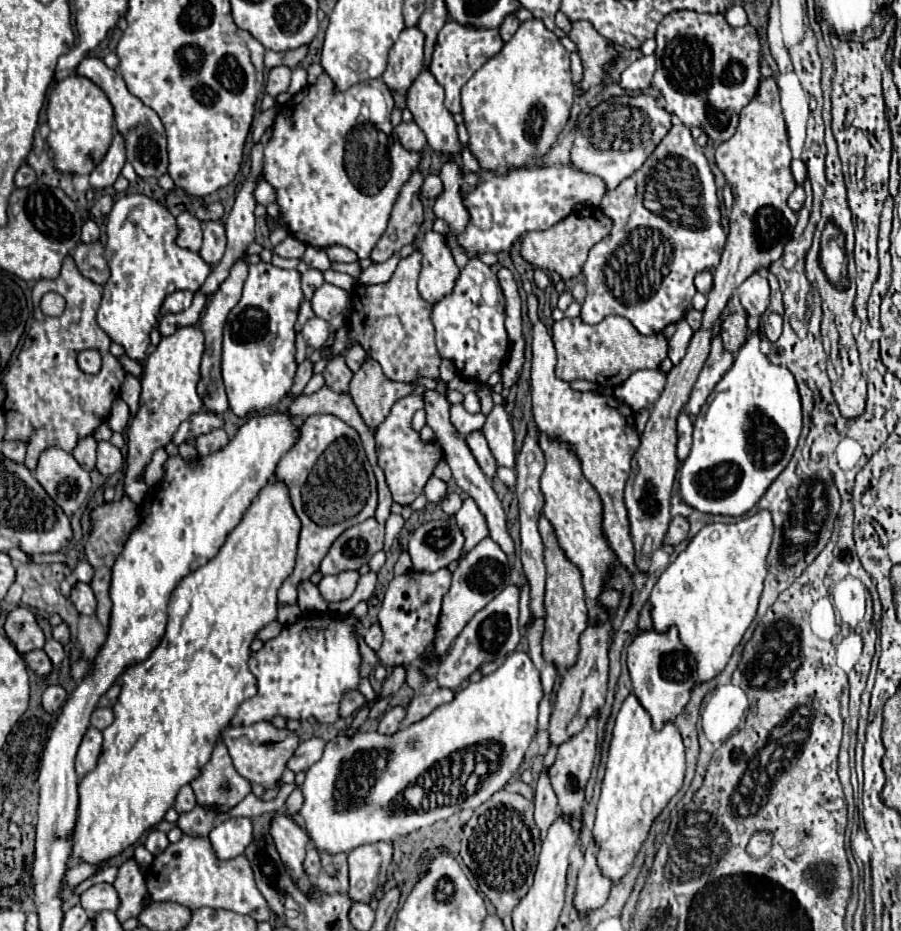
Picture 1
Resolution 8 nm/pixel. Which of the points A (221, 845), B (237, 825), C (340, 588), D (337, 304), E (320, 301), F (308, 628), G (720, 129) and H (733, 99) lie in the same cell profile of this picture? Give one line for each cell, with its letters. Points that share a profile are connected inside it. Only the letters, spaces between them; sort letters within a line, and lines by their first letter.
A B
C
D E
F
G H

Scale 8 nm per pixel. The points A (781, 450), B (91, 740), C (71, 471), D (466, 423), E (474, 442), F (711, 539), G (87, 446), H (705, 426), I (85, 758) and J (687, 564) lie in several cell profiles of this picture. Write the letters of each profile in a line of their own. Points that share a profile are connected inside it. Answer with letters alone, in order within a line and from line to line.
A H
B I
C
D
E
F J
G

